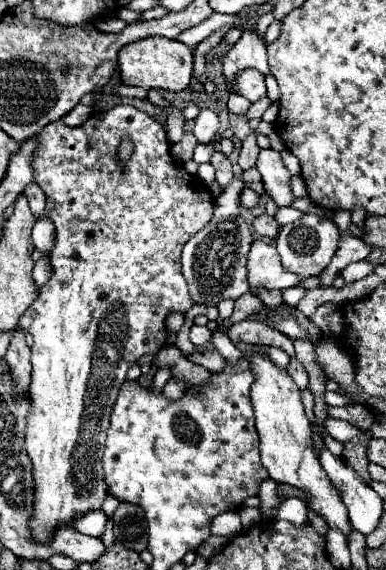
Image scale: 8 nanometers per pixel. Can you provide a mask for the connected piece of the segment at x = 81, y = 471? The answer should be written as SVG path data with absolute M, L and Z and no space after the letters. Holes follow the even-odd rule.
M114 106L110 110L110 116L102 116L102 114L98 116L98 112L96 112L82 126L76 126L76 128L66 126L62 120L46 126L38 134L38 154L34 154L34 182L42 188L46 198L50 198L54 202L54 210L48 214L48 218L56 226L56 246L48 254L50 264L52 264L52 278L48 280L48 284L44 284L40 288L38 300L26 310L26 314L20 320L22 330L30 332L34 338L32 384L28 390L30 410L28 410L28 426L26 426L26 438L24 438L24 448L32 460L32 474L34 474L34 514L32 514L30 530L32 530L34 542L46 544L52 540L52 534L62 524L72 528L74 518L80 518L82 514L86 514L90 510L98 510L106 500L108 490L106 490L104 470L102 470L102 452L104 452L104 440L106 440L112 406L116 402L118 390L126 378L128 368L134 362L138 362L142 356L156 354L166 344L166 334L164 334L166 332L166 328L164 328L166 316L170 312L186 312L194 306L194 302L190 300L188 288L186 288L186 280L180 270L180 252L182 252L184 242L190 240L198 230L202 230L210 222L212 208L214 208L214 196L202 184L196 182L196 176L188 174L182 166L178 168L174 164L162 126L154 118L150 118L146 112L140 112L134 106ZM122 136L130 136L134 142L134 154L132 154L132 160L128 162L126 170L120 170L118 160L116 160L116 152L118 152Z

